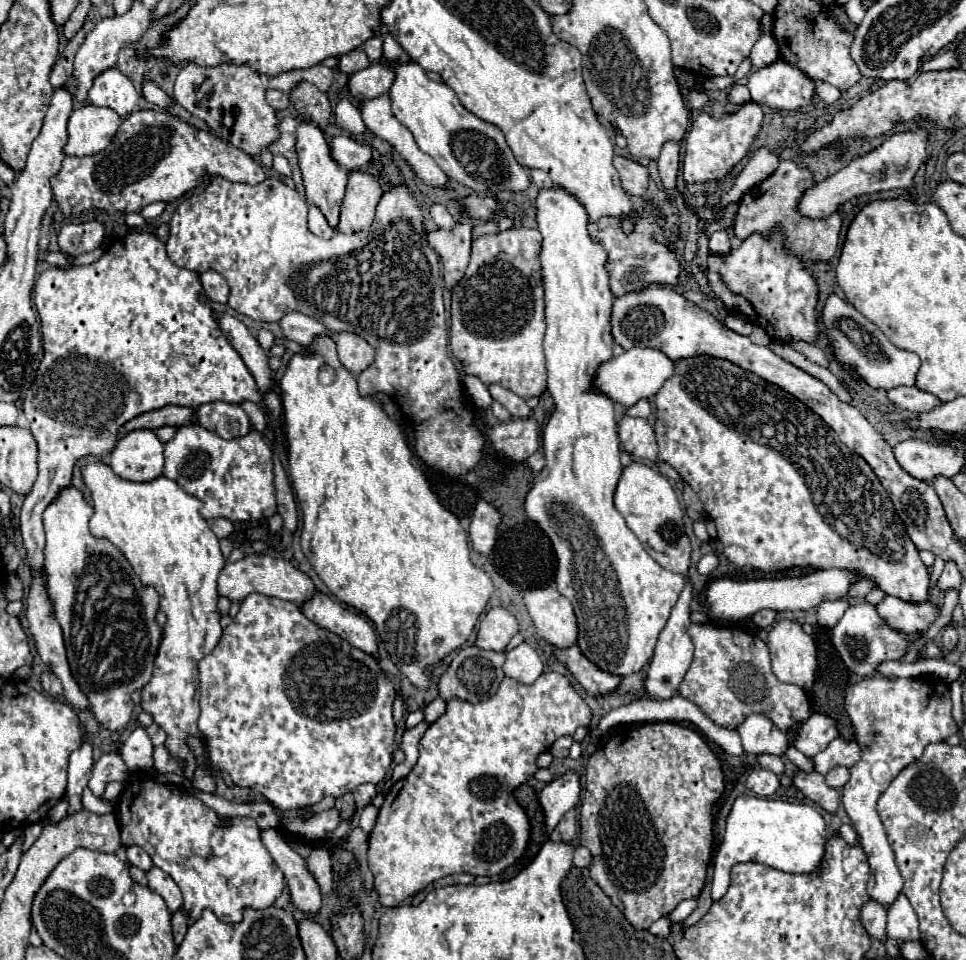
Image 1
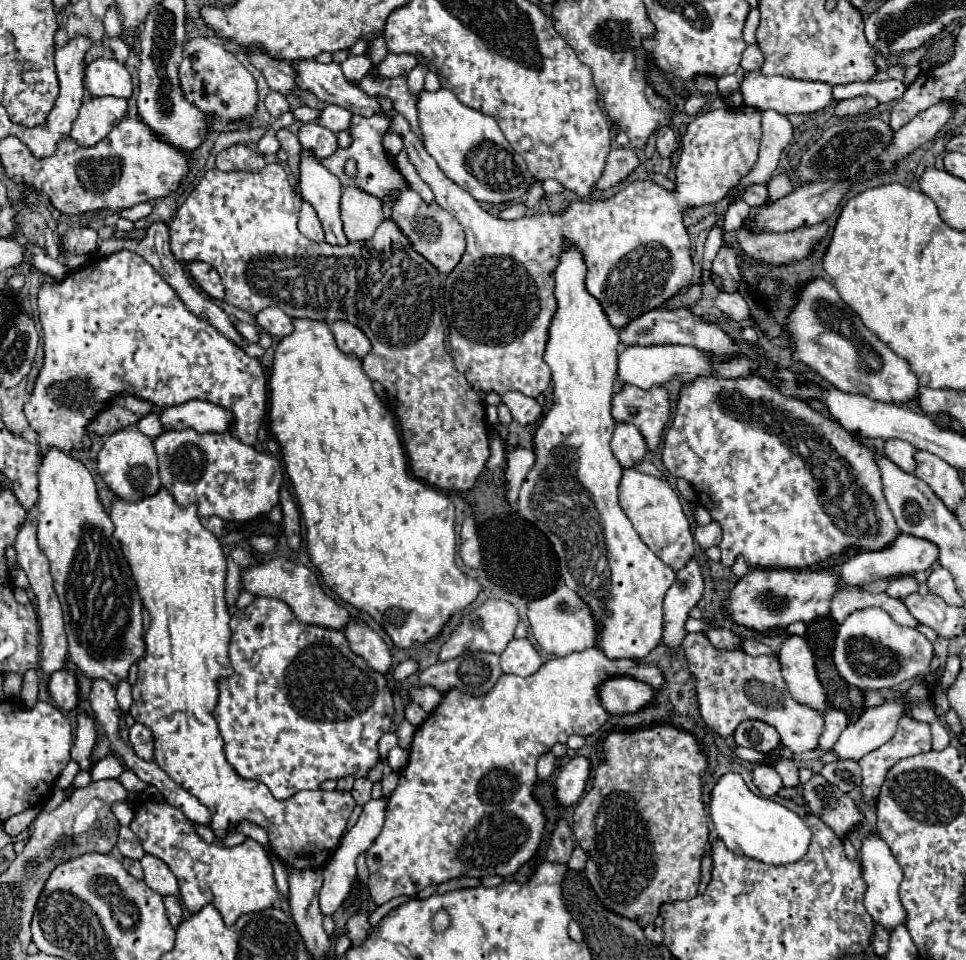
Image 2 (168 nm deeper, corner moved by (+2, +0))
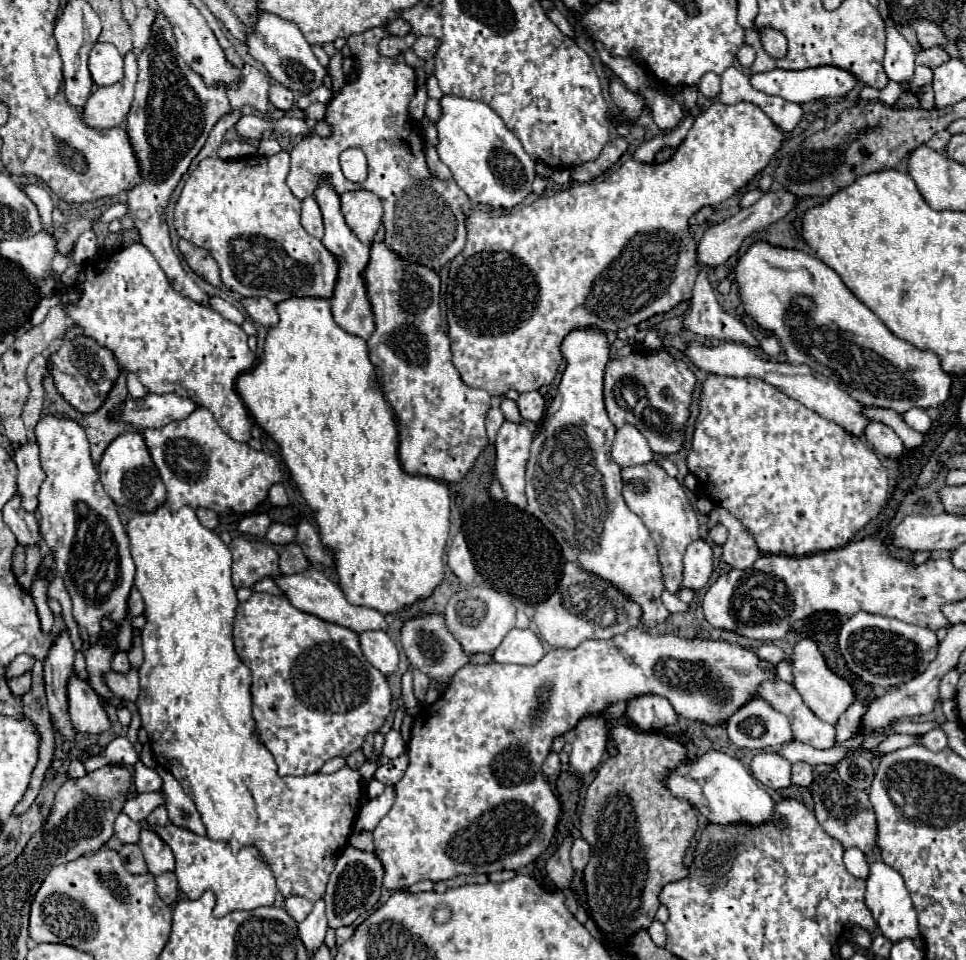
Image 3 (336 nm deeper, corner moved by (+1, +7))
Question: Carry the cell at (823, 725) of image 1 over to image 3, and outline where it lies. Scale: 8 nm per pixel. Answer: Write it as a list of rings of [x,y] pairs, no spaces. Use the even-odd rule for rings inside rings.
[[[855,700],[847,712],[839,718],[839,722],[835,724],[835,730],[837,730],[837,742],[845,742],[849,738],[855,738],[859,732],[861,732],[861,718],[865,714],[867,706],[865,702],[861,700]]]

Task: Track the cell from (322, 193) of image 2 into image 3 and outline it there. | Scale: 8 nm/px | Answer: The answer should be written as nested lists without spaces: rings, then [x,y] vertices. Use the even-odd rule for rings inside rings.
[[[323,182],[317,192],[315,192],[315,200],[323,212],[323,222],[325,222],[325,236],[323,236],[323,246],[335,254],[337,262],[339,262],[339,278],[335,280],[335,290],[331,296],[331,310],[335,316],[335,322],[349,334],[361,336],[363,340],[367,340],[373,330],[375,330],[375,322],[373,322],[373,310],[371,310],[371,302],[367,298],[367,286],[363,282],[363,270],[367,268],[369,262],[369,246],[361,244],[357,240],[357,236],[349,230],[343,214],[341,214],[341,204],[339,204],[339,196],[337,192],[329,186],[329,182]]]

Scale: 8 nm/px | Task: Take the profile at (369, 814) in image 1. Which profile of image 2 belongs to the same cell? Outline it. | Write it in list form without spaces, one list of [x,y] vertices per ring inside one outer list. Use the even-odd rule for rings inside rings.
[[[372,799],[368,801],[364,807],[362,807],[362,813],[360,813],[360,819],[358,823],[342,837],[340,845],[334,849],[332,857],[326,861],[326,865],[322,867],[324,871],[324,885],[320,889],[320,909],[324,915],[332,915],[342,903],[344,899],[348,897],[350,889],[352,889],[352,883],[356,879],[356,857],[360,853],[364,853],[372,843],[374,839],[378,837],[378,833],[382,831],[382,825],[384,825],[384,811],[386,811],[386,799]]]

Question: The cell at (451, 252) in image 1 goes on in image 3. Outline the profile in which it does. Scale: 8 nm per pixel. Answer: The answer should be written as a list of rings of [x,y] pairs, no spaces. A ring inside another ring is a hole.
[[[379,26],[347,38],[355,60],[355,80],[345,82],[327,104],[325,122],[333,128],[331,136],[307,136],[291,148],[287,186],[299,200],[313,196],[315,182],[323,180],[327,180],[337,194],[349,190],[371,190],[379,194],[385,210],[385,242],[391,246],[391,252],[407,262],[419,262],[439,272],[465,246],[463,206],[469,204],[469,198],[453,180],[439,180],[429,172],[423,128],[419,120],[409,116],[409,102],[417,92],[417,74],[405,64],[403,52],[391,58],[379,54],[379,42],[387,36],[391,36],[391,32]],[[351,134],[379,134],[379,148],[375,148],[375,144],[365,144],[363,148],[369,162],[369,176],[361,184],[349,182],[339,166],[339,154],[353,146]]]

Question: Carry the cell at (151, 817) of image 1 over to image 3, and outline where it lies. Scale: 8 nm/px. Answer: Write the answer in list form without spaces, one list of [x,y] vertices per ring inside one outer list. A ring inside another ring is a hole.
[[[155,826],[155,832],[171,846],[177,866],[175,876],[179,888],[187,898],[197,900],[205,890],[213,890],[219,902],[219,916],[225,916],[235,910],[255,910],[259,906],[271,906],[277,894],[275,878],[265,862],[259,860],[253,848],[241,848],[239,854],[233,854],[227,842],[215,842],[207,836],[197,836],[191,830],[169,826]]]

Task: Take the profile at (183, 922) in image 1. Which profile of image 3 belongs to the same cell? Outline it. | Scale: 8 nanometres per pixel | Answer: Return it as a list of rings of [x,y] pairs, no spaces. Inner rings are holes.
[[[163,872],[163,874],[155,876],[155,882],[157,882],[157,894],[161,896],[161,900],[171,906],[177,898],[177,878],[175,878],[175,874]]]

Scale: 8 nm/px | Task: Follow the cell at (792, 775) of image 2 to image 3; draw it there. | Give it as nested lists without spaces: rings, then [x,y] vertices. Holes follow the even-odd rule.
[[[797,762],[793,764],[793,784],[797,786],[811,786],[813,782],[813,766],[811,764],[805,764],[805,762]]]

